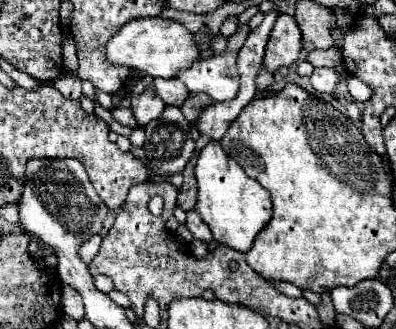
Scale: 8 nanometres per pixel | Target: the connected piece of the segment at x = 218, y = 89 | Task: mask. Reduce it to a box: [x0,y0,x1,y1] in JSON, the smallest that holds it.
[177,24,249,102]

